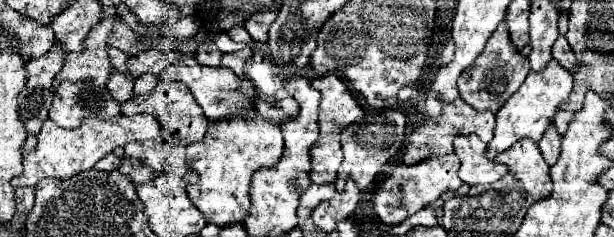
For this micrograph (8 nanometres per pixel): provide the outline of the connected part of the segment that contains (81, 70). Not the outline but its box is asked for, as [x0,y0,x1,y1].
[52,17,118,91]

